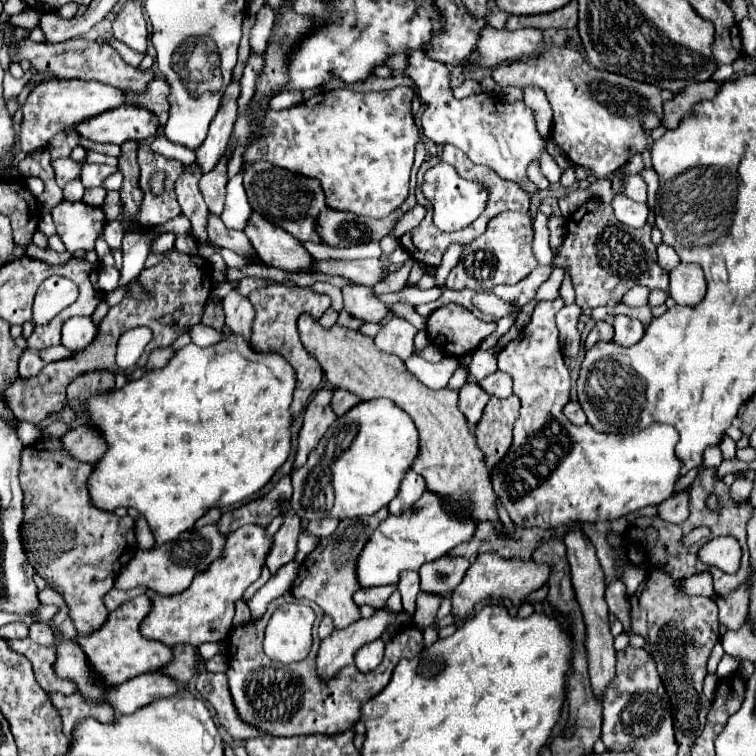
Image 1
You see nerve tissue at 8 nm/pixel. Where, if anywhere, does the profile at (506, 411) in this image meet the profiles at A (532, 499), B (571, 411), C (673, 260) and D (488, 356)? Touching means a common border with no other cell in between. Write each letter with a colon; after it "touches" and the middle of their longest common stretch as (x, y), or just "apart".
A: touches (511, 432)
B: apart
C: apart
D: apart

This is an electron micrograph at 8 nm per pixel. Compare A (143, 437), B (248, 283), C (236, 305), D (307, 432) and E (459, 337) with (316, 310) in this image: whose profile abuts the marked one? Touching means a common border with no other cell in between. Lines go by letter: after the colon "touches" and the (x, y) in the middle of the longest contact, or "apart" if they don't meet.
A: touches (288, 364)
B: touches (259, 288)
C: touches (253, 318)
D: touches (310, 399)
E: apart

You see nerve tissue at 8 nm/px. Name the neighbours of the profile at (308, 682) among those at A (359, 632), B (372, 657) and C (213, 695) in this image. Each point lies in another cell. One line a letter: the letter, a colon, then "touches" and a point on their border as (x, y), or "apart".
A: touches (318, 669)
B: touches (375, 668)
C: touches (237, 710)

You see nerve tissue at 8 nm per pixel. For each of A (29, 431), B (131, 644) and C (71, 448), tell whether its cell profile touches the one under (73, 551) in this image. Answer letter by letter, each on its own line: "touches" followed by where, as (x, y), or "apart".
A: touches (33, 442)
B: touches (96, 629)
C: touches (72, 456)

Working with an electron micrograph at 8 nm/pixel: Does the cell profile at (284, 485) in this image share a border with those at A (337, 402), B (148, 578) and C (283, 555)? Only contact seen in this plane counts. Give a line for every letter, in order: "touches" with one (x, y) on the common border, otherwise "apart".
A: apart
B: touches (219, 530)
C: touches (281, 504)

